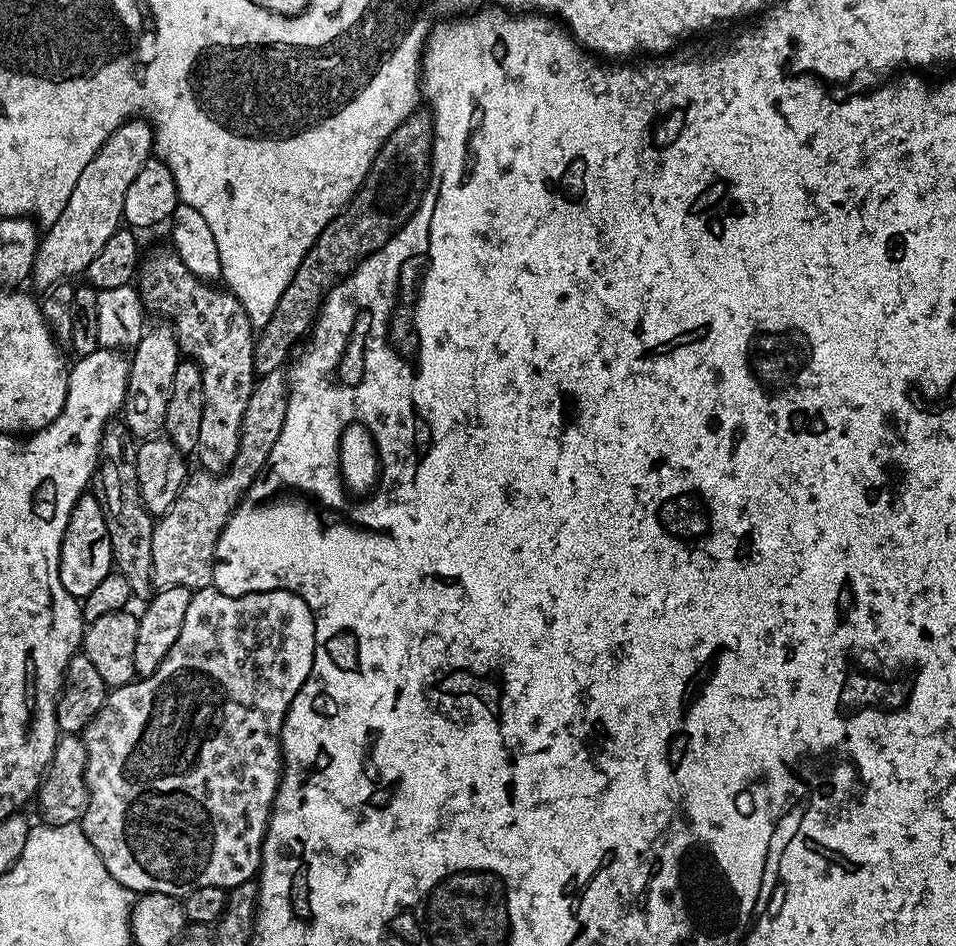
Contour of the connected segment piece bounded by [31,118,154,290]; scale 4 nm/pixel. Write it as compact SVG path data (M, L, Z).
M143 118L124 121L118 130L110 134L110 138L106 138L96 157L89 162L86 170L82 170L78 182L74 182L70 202L66 202L62 214L58 214L58 222L47 225L40 237L31 275L31 279L36 280L37 289L43 290L60 280L68 280L75 272L83 273L90 266L90 261L98 250L102 250L110 234L121 228L126 190L130 190L130 182L134 182L138 170L142 170L153 152L152 125Z

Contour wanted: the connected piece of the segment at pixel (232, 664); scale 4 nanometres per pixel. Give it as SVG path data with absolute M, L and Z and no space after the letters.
M213 587L197 588L193 591L190 598L190 606L186 610L186 619L182 621L182 631L178 634L178 642L174 642L174 646L170 646L170 654L166 654L166 658L162 658L158 670L154 670L154 674L141 676L126 686L109 691L107 698L104 700L102 710L98 710L98 714L94 714L94 718L84 727L82 733L82 739L86 746L84 777L86 778L86 786L88 787L88 805L82 817L82 827L86 838L90 838L90 846L94 846L94 850L98 850L98 854L102 858L106 870L110 870L112 877L124 888L127 888L129 892L133 894L157 892L158 894L170 894L177 898L183 898L188 895L190 890L194 890L198 886L218 886L219 888L229 889L253 879L259 873L260 851L264 845L264 835L268 829L268 819L272 813L272 803L276 797L276 791L280 788L280 777L282 775L280 735L282 734L282 726L284 725L284 719L288 713L290 702L294 702L294 694L298 694L298 690L302 690L302 686L314 666L315 645L316 627L314 626L312 611L310 610L310 606L306 606L306 602L298 594L287 592L286 590L270 590L269 592L251 592L245 596L231 596L230 594L222 594L217 588Z

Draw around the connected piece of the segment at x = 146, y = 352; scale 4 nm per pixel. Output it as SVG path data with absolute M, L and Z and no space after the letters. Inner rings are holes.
M160 322L157 328L149 327L136 347L131 349L122 419L133 437L147 438L163 433L166 406L170 402L170 390L174 386L174 370L178 370L181 359L176 331L167 322Z

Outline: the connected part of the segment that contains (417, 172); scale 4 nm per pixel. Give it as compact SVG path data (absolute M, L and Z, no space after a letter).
M423 111L410 113L398 130L390 134L355 198L329 222L326 230L322 230L298 270L294 270L294 278L290 278L290 286L282 290L282 298L278 298L270 322L259 329L252 345L257 377L281 371L289 363L292 347L311 333L328 289L341 278L351 276L360 261L378 251L418 210L428 188L432 162L432 117Z

